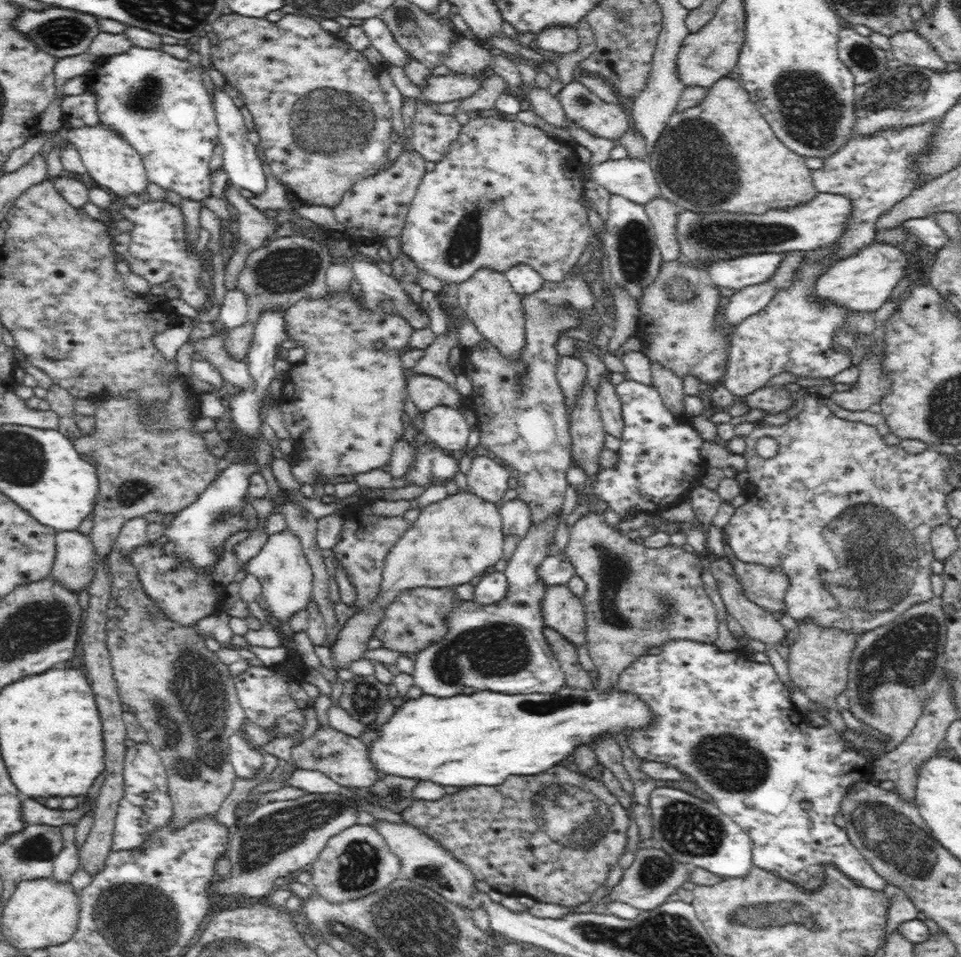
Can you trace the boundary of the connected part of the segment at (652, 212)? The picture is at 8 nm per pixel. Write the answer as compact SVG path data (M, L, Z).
M663 196L652 198L643 205L646 214L652 221L655 237L664 262L674 262L681 258L681 249L676 239L676 222L679 210L673 202Z

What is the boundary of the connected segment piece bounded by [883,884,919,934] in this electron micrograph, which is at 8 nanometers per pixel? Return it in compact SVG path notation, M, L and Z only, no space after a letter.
M887 884L884 888L884 895L888 897L888 912L886 932L890 934L898 929L902 922L908 922L916 919L919 910L916 908L914 901L908 897L906 891L902 888Z

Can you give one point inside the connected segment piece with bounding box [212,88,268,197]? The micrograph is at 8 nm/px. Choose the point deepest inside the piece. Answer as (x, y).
(244, 168)

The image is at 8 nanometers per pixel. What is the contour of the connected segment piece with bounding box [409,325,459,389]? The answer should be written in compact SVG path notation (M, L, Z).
M456 325L449 326L447 335L437 334L435 340L423 350L423 355L409 371L409 374L422 374L439 378L456 389L456 374L450 368L448 357L454 346L459 346L459 333Z

